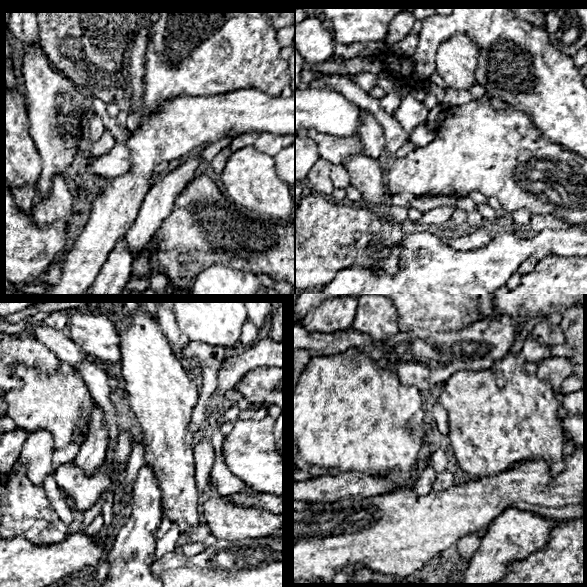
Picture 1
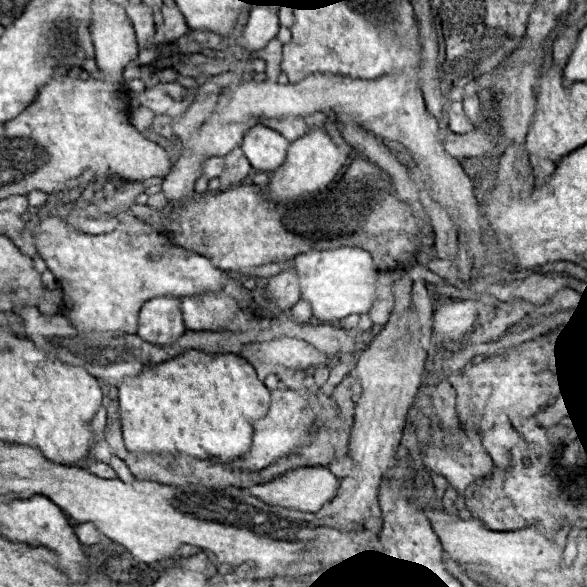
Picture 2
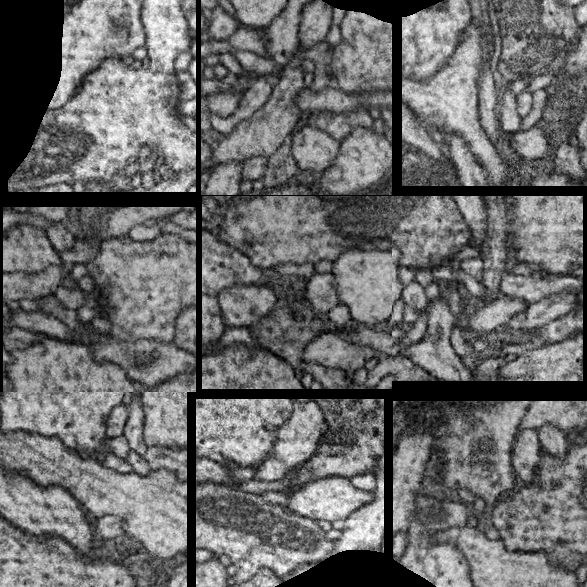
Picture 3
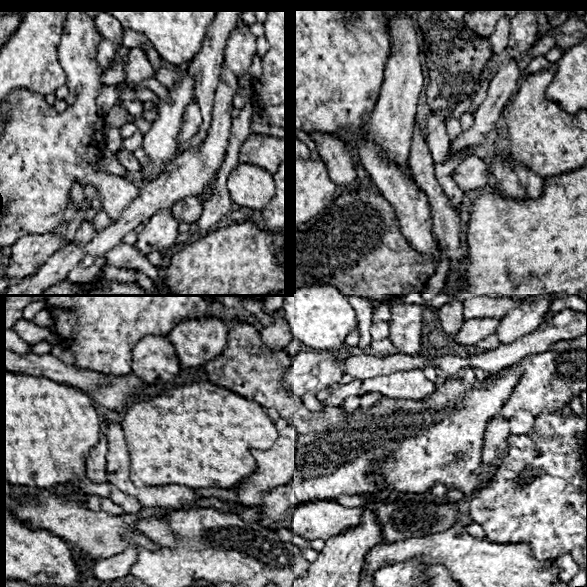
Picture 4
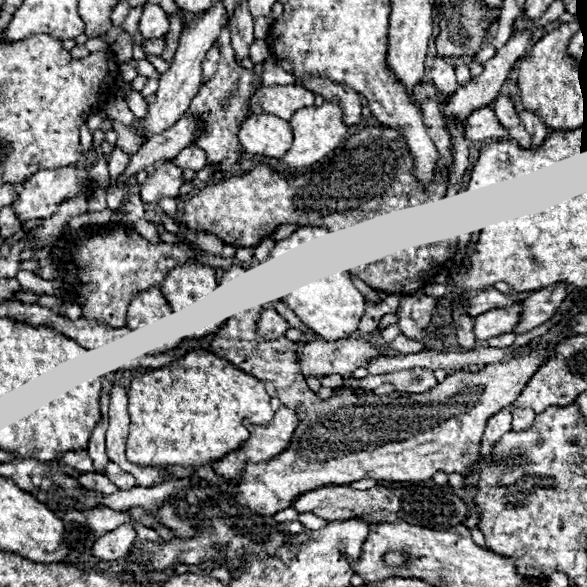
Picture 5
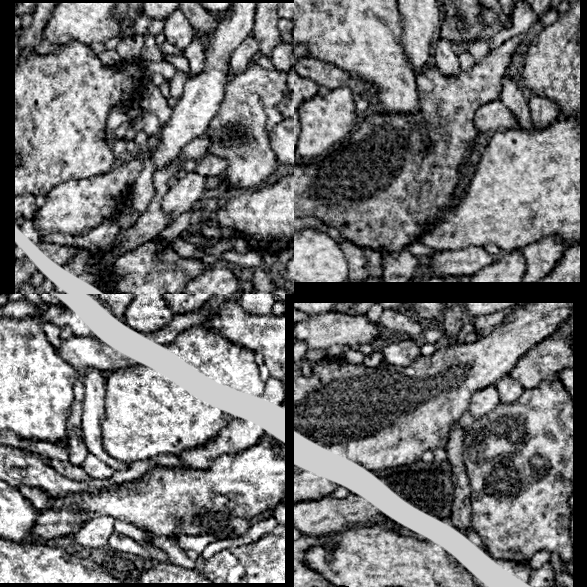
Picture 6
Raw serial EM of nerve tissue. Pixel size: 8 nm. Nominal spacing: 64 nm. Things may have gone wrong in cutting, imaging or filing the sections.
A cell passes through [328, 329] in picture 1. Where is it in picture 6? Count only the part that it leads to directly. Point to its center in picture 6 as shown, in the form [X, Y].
[212, 293]

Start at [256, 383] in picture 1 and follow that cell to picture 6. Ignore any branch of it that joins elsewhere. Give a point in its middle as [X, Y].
[335, 328]

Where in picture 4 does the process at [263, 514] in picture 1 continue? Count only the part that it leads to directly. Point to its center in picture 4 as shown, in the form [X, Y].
[316, 520]

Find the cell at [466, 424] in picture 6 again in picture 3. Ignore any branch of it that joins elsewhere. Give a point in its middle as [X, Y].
[527, 452]

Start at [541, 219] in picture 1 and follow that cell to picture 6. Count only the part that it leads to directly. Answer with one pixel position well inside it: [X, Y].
[22, 208]

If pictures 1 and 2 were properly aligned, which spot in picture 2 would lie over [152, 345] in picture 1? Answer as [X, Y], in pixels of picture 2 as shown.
[401, 323]

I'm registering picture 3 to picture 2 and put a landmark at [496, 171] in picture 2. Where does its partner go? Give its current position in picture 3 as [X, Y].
[547, 172]

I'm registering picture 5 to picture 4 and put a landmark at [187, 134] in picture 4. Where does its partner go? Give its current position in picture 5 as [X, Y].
[202, 86]

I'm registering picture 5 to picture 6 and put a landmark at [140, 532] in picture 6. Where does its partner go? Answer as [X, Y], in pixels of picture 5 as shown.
[163, 541]

